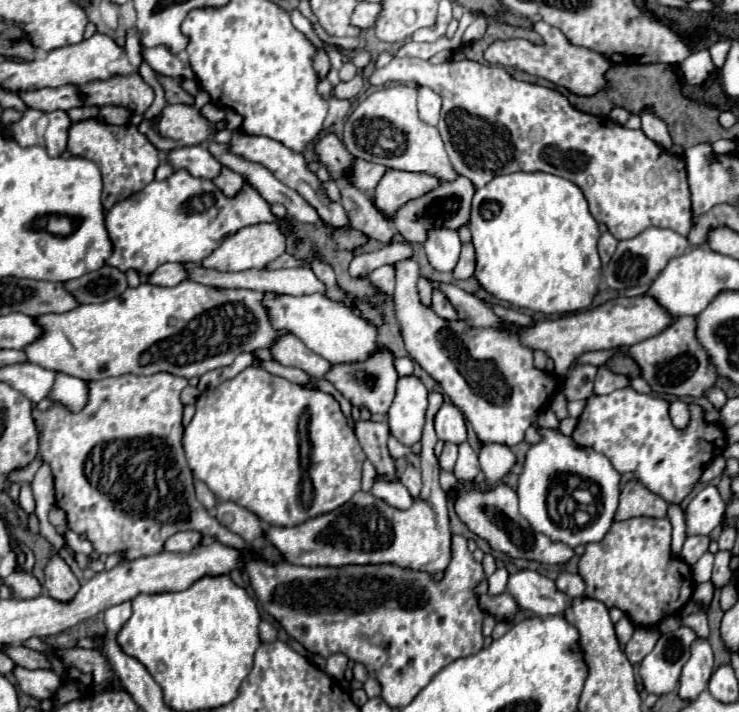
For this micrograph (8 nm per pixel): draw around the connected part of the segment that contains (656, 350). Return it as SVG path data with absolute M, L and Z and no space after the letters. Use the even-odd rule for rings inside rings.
M678 316L660 334L628 348L628 356L638 364L640 376L648 382L652 392L660 396L672 394L672 396L698 398L704 394L706 388L710 388L716 382L718 378L716 368L710 364L704 348L698 344L694 330L696 330L694 316Z

